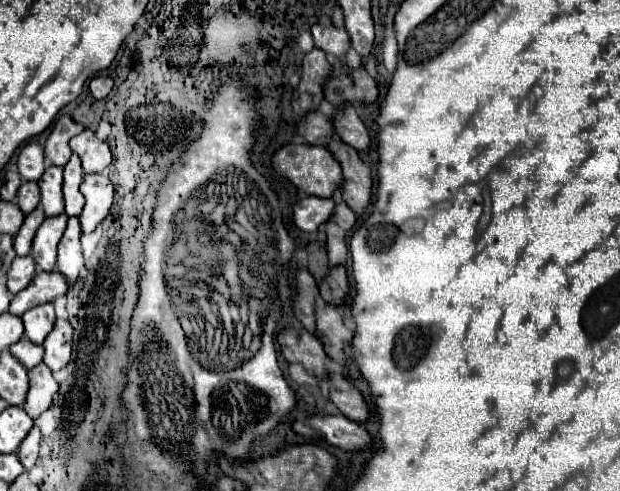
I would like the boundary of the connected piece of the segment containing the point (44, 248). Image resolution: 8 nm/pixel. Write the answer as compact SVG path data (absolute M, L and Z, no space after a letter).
M56 215L54 219L44 219L38 227L34 241L32 241L32 259L36 261L38 269L54 271L56 269L56 247L60 243L62 231L66 229L68 215Z

